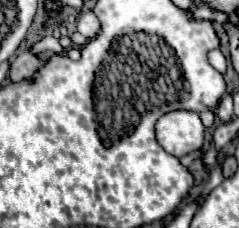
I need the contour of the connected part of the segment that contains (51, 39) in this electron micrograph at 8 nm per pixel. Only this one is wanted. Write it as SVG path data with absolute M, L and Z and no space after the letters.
M53 35L43 37L37 43L33 44L30 50L33 54L47 56L47 59L50 58L52 54L62 54L65 51Z

